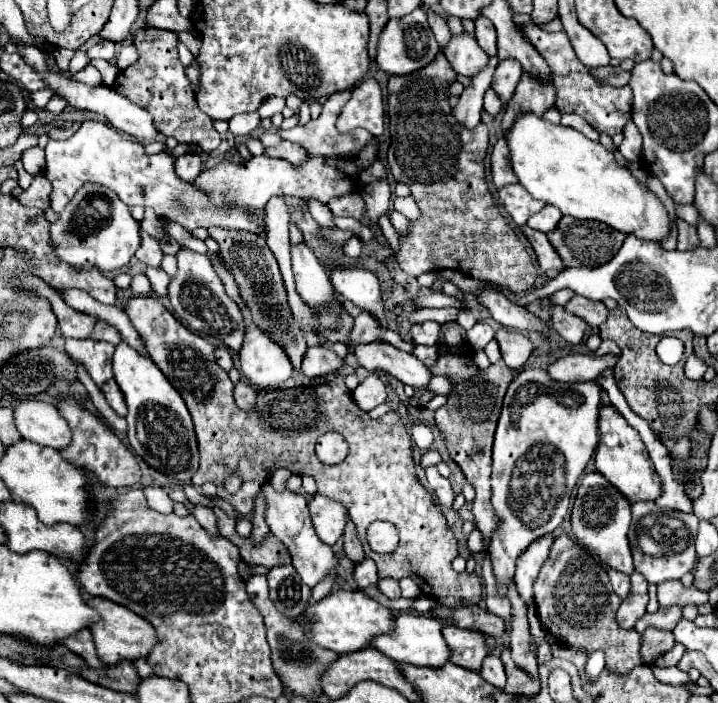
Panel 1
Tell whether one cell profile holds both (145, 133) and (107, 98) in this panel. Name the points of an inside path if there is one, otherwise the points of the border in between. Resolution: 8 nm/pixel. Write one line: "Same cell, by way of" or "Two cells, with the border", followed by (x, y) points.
Same cell, by way of (145, 131)

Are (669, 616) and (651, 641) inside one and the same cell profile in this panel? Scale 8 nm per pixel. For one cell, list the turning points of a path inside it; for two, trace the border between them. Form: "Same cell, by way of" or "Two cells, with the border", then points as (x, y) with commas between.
Two cells, with the border (641, 634), (648, 627), (651, 626), (657, 627), (661, 630), (673, 632)

